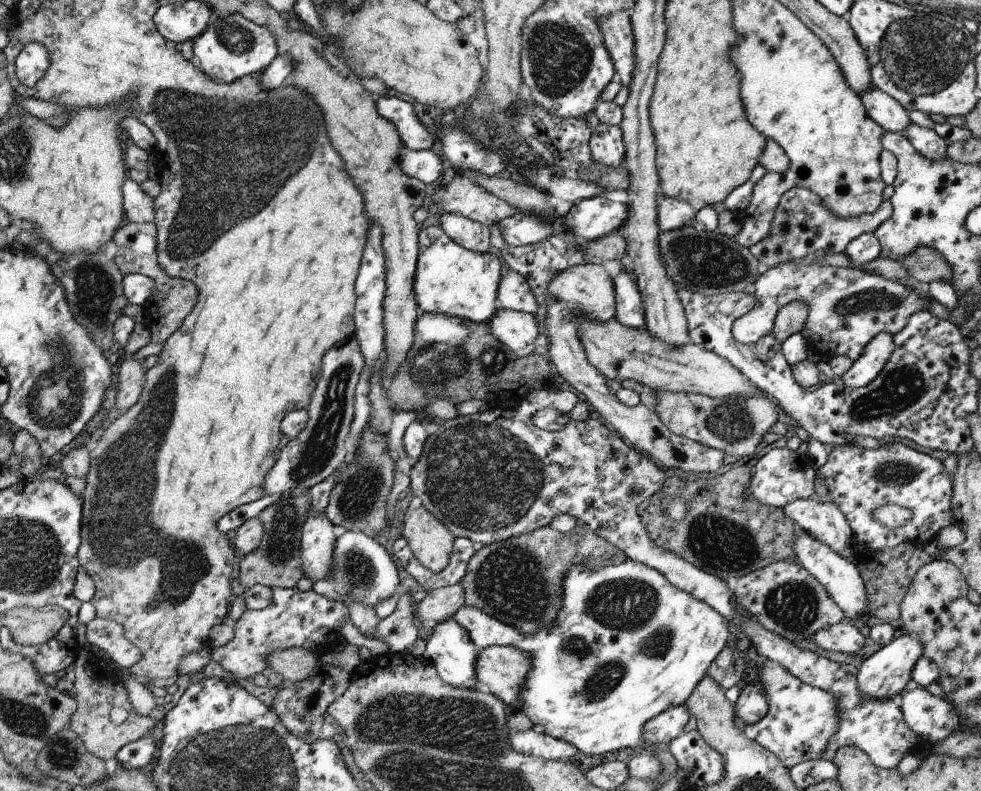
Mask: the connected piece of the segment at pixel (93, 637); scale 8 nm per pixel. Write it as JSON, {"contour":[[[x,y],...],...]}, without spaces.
{"contour":[[[94,617],[87,624],[86,638],[90,646],[106,652],[124,669],[134,666],[142,658],[142,651],[126,638],[122,626],[110,619]]]}

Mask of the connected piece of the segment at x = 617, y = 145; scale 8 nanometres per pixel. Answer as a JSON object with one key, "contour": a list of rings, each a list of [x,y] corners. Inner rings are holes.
{"contour":[[[600,122],[591,131],[589,147],[594,161],[614,168],[623,165],[626,149],[620,126]]]}

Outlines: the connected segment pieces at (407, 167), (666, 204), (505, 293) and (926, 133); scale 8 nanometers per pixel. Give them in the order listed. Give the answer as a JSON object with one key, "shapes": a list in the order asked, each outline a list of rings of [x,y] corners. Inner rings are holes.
{"shapes":[[[[405,145],[401,146],[399,159],[402,172],[410,178],[417,178],[427,184],[430,188],[438,182],[438,177],[443,174],[443,169],[449,167],[443,155],[435,148],[426,150],[410,150]]],[[[658,187],[658,226],[660,231],[678,230],[686,224],[694,224],[696,210],[690,205],[689,200],[676,200],[662,194]]],[[[512,269],[500,278],[497,292],[500,309],[518,310],[533,315],[538,312],[538,304],[530,285],[521,274]]],[[[910,122],[910,124],[904,126],[904,130],[900,134],[910,141],[918,154],[922,154],[928,160],[944,160],[948,157],[947,142],[933,130]]]]}

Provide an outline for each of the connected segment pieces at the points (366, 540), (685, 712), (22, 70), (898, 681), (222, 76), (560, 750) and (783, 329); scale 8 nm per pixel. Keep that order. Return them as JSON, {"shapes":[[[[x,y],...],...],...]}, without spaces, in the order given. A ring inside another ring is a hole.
{"shapes":[[[[361,530],[346,531],[336,539],[336,574],[316,582],[313,586],[318,594],[325,595],[333,601],[343,601],[351,596],[360,598],[370,608],[382,605],[386,598],[394,596],[400,590],[400,577],[397,566],[382,544]]],[[[685,704],[648,719],[643,726],[642,738],[650,747],[652,744],[670,744],[674,738],[684,734],[684,728],[690,720],[690,712]]],[[[34,42],[29,44],[20,55],[17,56],[16,72],[18,80],[26,87],[36,86],[38,80],[49,70],[52,63],[49,49],[44,48],[42,44]]],[[[904,633],[899,638],[892,639],[885,647],[866,658],[857,672],[858,692],[866,700],[896,700],[897,696],[906,690],[911,681],[911,672],[915,664],[923,656],[924,648],[918,638]]],[[[241,14],[220,15],[214,24],[208,25],[206,30],[193,40],[193,52],[197,67],[204,71],[206,76],[232,84],[242,76],[265,72],[278,56],[277,37],[270,29],[254,24]]],[[[535,728],[525,732],[511,730],[508,740],[514,752],[540,757],[547,761],[569,761],[578,753],[578,749],[569,742],[548,736]]],[[[794,300],[794,302],[790,302],[790,304],[779,309],[771,332],[781,345],[792,334],[802,331],[807,318],[808,306],[804,302],[800,302],[800,300]]]]}

